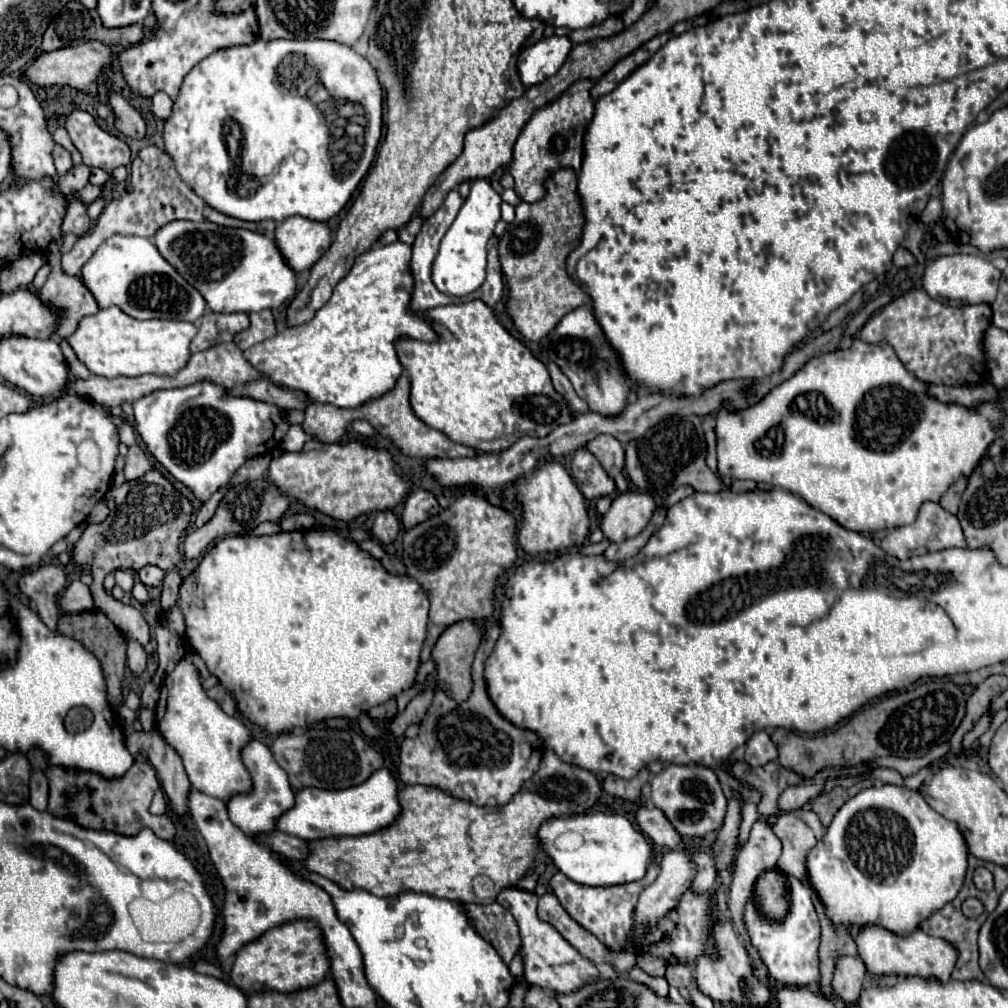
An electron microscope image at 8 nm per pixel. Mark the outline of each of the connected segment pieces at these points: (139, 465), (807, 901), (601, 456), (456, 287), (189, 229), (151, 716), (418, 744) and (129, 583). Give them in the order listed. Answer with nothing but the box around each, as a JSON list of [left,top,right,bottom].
[[123,446,151,480],[745,874,821,988],[585,434,627,492],[433,180,501,296],[153,220,295,312],[139,708,155,730],[399,618,545,806],[113,570,133,592]]

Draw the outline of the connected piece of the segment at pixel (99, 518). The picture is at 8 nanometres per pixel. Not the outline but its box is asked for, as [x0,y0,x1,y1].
[87,500,109,524]

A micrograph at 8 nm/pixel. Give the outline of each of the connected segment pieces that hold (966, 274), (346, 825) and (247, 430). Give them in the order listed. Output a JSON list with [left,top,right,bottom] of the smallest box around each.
[[923,254,1001,304],[277,768,401,840],[133,382,289,502]]

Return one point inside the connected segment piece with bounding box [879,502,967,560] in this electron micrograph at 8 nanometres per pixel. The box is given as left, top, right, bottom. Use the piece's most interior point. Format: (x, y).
(935, 529)

